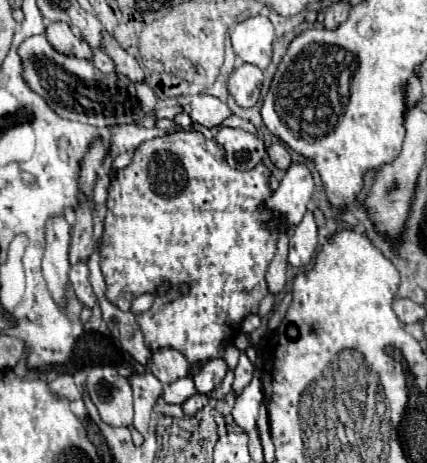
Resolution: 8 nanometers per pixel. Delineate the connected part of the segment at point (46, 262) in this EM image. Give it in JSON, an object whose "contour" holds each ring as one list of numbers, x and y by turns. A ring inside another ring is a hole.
{"contour":[[64,216,52,218,46,226,46,252,42,260,42,274,48,282,48,290,54,302,66,306,66,286,68,286,68,250,70,250,70,226]]}

